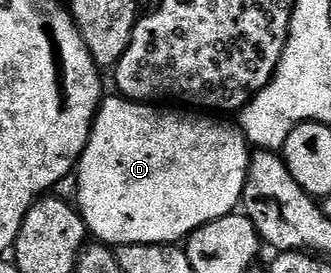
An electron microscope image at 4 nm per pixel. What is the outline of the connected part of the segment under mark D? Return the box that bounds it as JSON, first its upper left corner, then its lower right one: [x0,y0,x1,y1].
[76,95,252,247]

